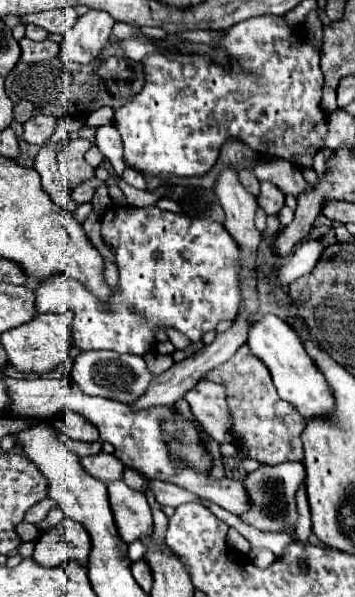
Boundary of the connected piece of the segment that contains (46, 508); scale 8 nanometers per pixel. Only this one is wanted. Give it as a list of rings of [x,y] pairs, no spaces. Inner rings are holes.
[[[46,498],[46,500],[34,504],[34,506],[26,512],[24,522],[30,522],[30,524],[38,524],[38,522],[42,522],[42,520],[48,516],[48,512],[50,512],[50,508],[52,508],[54,504],[56,504],[56,502],[52,502],[52,498]]]

